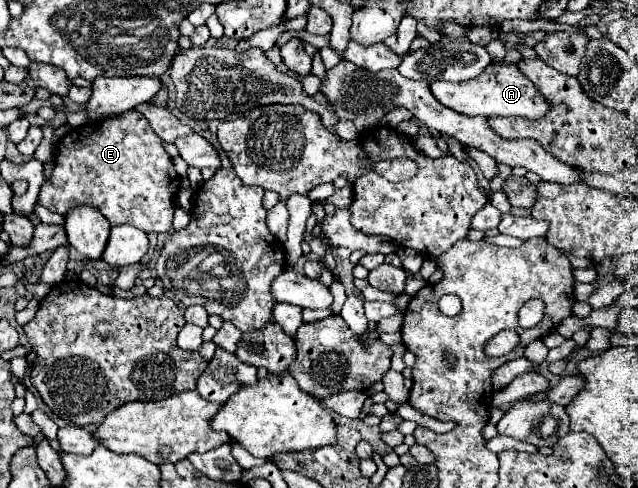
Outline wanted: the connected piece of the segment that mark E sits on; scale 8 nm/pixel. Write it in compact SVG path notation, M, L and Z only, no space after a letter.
M129 110L121 114L115 120L103 120L93 124L83 124L77 128L71 128L59 142L55 152L55 168L49 178L41 184L41 192L37 202L51 212L65 214L71 206L95 206L109 222L111 226L117 224L131 224L143 232L155 232L155 234L167 234L173 230L173 198L175 192L179 192L179 176L173 168L171 156L163 150L161 138L151 130L149 122L137 114L135 110Z

